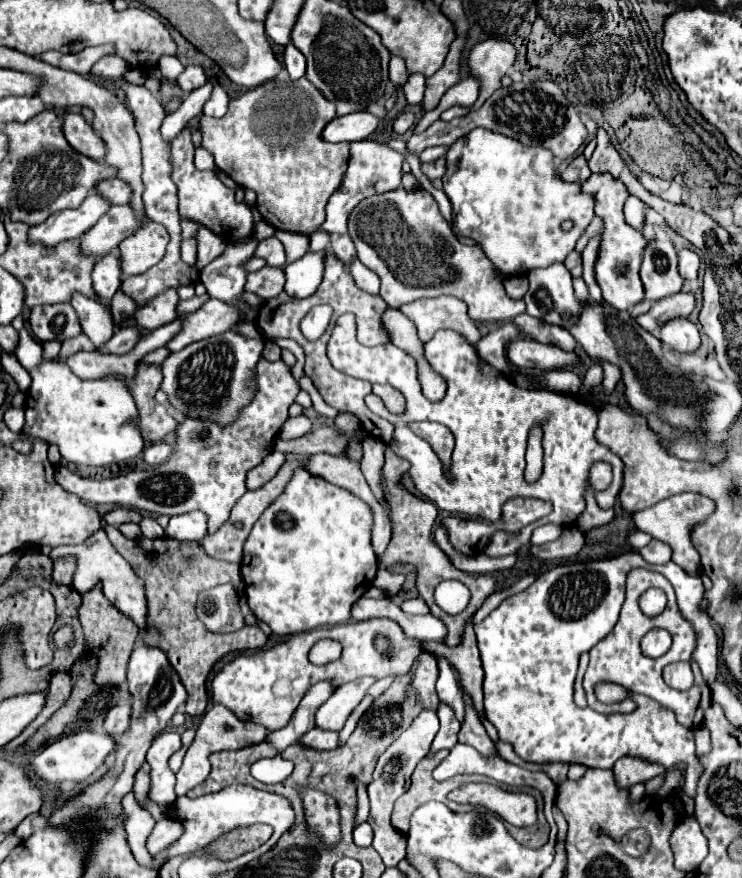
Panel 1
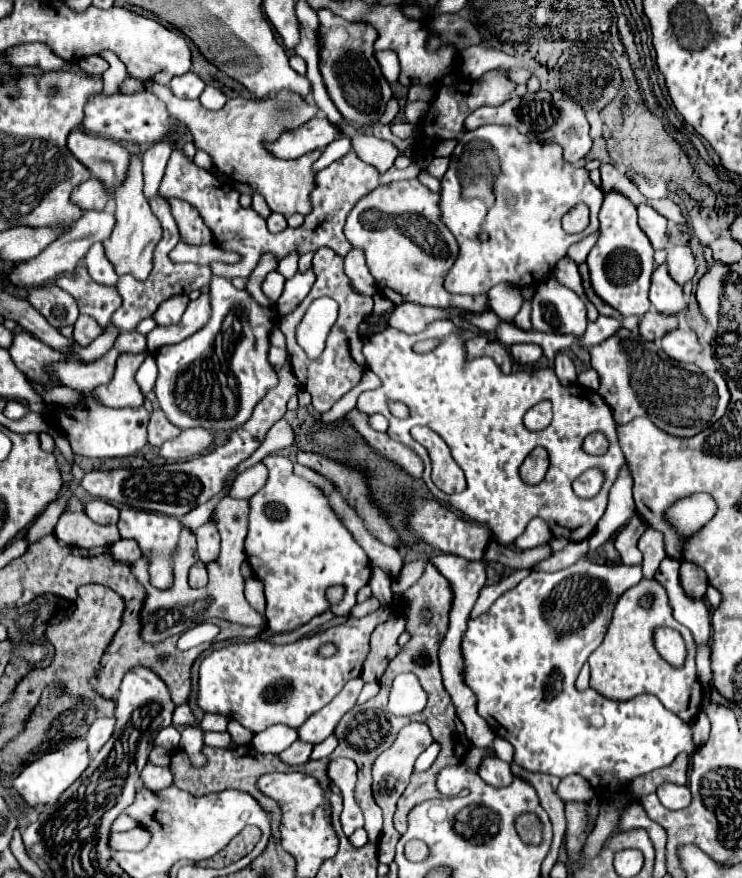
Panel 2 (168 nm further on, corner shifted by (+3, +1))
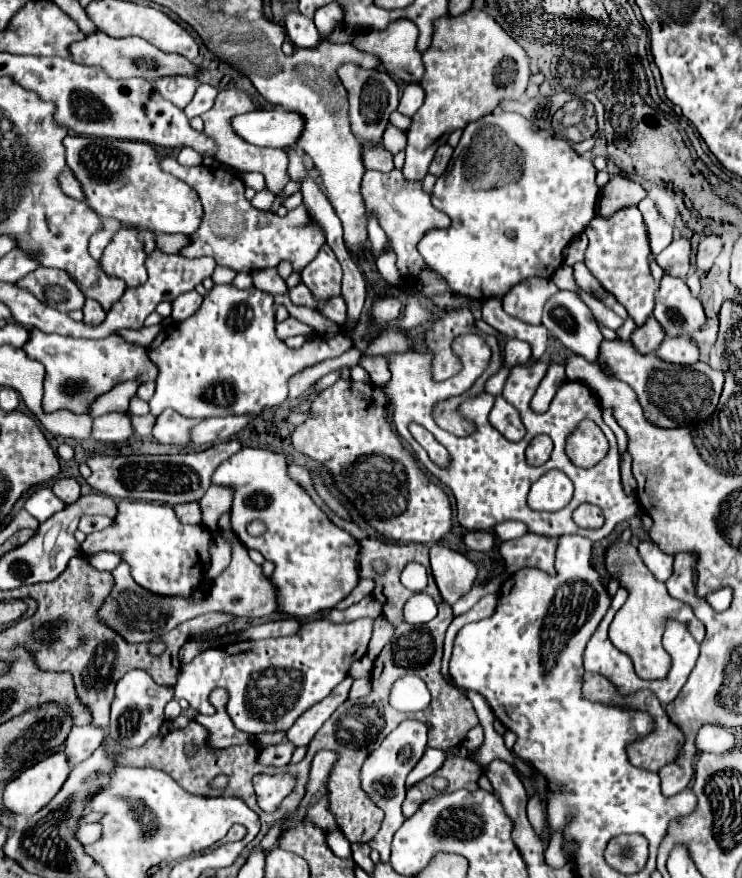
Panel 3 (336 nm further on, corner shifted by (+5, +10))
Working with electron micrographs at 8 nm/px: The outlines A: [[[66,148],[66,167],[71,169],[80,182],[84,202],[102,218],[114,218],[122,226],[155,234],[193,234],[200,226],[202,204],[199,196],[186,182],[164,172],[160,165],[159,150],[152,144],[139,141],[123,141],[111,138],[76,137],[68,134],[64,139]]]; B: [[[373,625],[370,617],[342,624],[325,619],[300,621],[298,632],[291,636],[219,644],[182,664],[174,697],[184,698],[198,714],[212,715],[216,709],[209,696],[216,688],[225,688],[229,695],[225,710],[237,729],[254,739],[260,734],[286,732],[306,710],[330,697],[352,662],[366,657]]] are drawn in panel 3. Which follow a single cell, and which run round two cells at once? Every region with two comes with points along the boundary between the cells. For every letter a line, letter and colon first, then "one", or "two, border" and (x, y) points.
A: one
B: one

